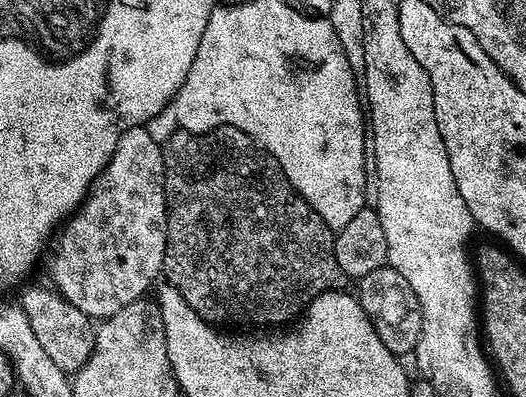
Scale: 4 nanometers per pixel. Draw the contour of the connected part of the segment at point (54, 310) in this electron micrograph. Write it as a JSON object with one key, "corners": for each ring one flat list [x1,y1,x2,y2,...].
{"corners":[[32,285,18,298,18,304,23,309,26,319,30,319,30,327,42,346,42,351,50,355,50,360,63,373,74,375,90,359,96,342,96,329,93,318,87,317,74,303,70,303,57,293,55,288,43,289,40,285]]}

